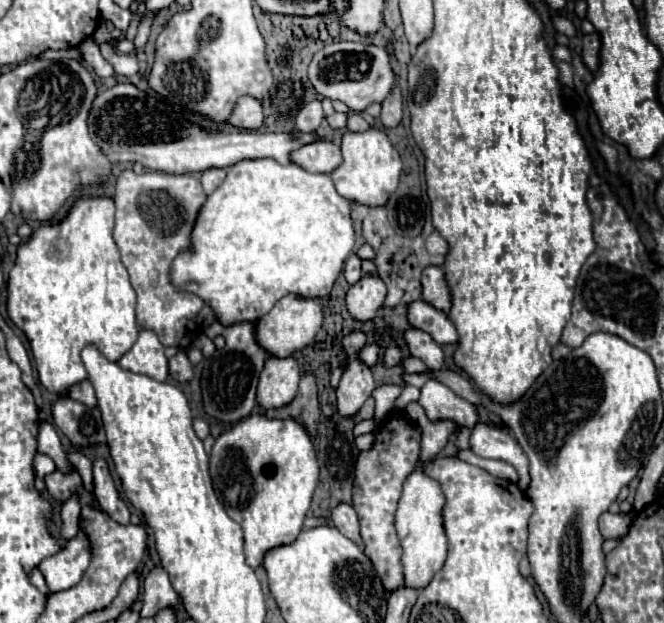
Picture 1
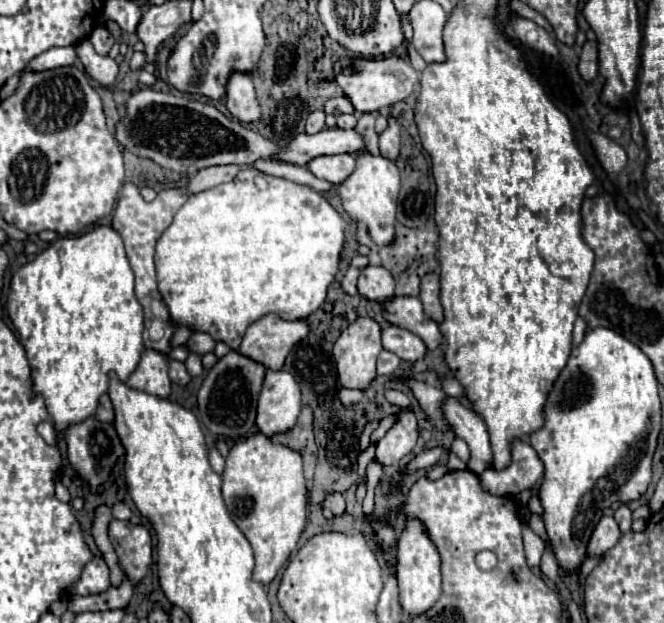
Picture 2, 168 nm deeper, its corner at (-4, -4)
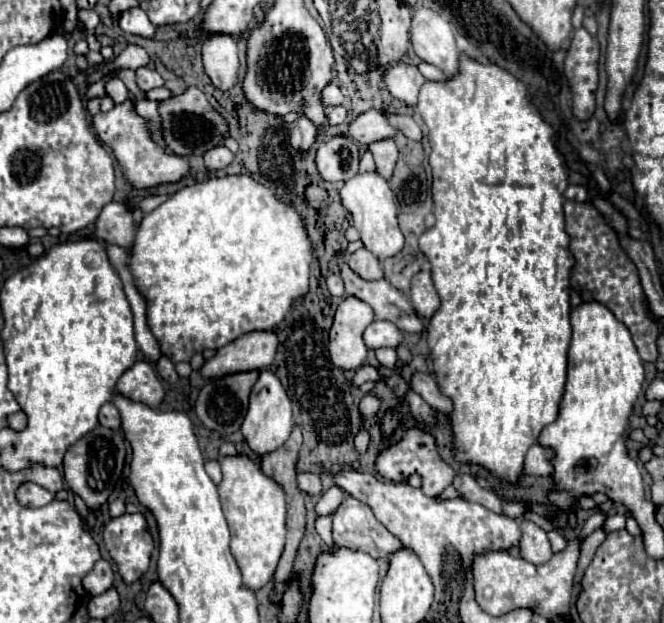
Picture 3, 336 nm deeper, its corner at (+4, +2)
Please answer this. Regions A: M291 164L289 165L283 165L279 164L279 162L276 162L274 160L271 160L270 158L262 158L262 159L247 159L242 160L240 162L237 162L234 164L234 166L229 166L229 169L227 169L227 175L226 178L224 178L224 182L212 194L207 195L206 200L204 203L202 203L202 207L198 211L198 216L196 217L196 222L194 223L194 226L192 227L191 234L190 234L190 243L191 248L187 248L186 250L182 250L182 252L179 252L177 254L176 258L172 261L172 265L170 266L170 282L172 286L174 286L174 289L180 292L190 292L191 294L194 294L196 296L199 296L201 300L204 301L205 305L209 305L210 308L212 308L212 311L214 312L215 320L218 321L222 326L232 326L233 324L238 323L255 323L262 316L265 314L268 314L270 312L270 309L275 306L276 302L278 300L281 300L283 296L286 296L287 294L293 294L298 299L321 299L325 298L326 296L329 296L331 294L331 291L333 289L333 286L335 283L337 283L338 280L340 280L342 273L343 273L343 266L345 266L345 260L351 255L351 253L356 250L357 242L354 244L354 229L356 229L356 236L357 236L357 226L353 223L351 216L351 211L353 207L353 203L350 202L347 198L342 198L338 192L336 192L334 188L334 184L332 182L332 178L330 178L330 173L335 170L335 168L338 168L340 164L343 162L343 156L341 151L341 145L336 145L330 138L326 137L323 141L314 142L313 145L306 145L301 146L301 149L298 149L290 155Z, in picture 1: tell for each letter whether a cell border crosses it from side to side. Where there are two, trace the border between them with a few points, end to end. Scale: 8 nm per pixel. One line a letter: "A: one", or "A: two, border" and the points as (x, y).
A: two, border (291, 163), (297, 163), (311, 173), (328, 174)

